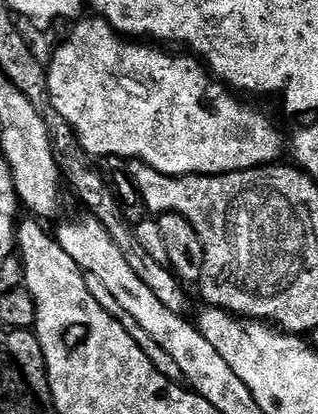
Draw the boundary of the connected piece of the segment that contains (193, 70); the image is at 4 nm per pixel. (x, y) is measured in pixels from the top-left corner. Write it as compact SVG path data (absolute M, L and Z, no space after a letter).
M102 16L85 17L77 21L76 26L68 34L68 43L60 46L52 54L52 63L47 63L48 71L48 95L58 108L58 116L62 116L74 128L82 148L93 159L99 158L137 158L137 163L154 168L163 174L169 174L175 178L183 178L186 174L229 174L239 170L255 170L258 166L267 166L275 163L280 153L285 153L286 138L272 127L272 122L264 114L259 114L252 106L239 102L237 95L229 87L225 86L219 78L213 76L208 67L204 65L199 57L188 52L176 52L180 54L167 54L167 49L156 44L145 44L140 40L129 40L127 37L117 34L106 19Z

